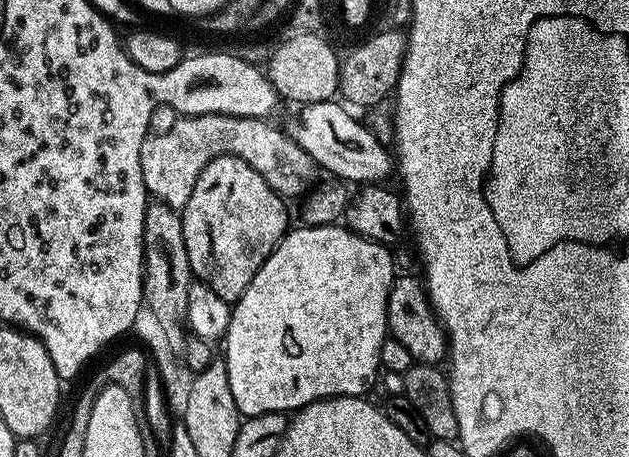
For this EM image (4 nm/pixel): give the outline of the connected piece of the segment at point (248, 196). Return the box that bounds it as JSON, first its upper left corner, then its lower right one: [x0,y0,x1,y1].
[181,157,289,303]

